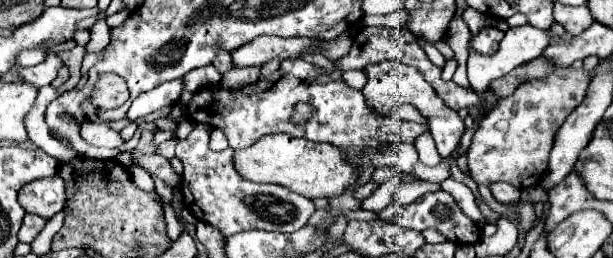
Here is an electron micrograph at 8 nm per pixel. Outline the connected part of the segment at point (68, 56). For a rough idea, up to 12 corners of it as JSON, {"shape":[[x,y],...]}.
{"shape":[[75,46],[59,52],[71,78],[59,90],[73,90],[79,82],[79,68],[85,48]]}

